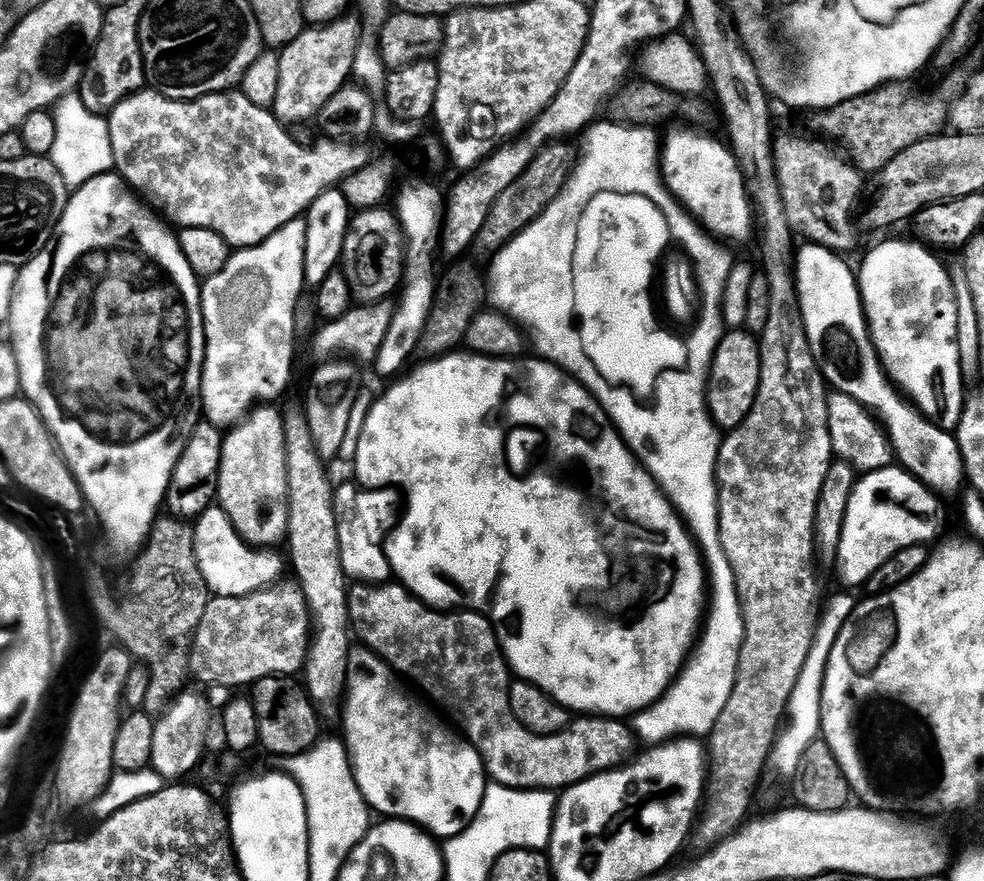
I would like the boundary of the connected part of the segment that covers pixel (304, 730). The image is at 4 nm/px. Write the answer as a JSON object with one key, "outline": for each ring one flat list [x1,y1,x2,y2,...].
{"outline":[[267,676,251,685,250,699,258,714,259,743,279,758,301,756,321,739,320,722,316,718,317,707,297,681,282,676]]}

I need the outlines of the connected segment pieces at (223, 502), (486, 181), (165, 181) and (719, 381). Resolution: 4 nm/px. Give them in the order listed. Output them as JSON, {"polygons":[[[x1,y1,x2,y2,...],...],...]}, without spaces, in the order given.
{"polygons":[[[256,406,224,436,220,477,216,479,218,507,230,518,236,533,253,546,276,546,288,534,288,468,286,423,276,406]],[[508,148,505,152,500,152,497,156,489,155,479,166,471,169,452,188,452,193,447,193,446,207,442,212,442,240,444,236,444,248,452,258,460,258,471,244,475,245,480,238,480,231,486,222,486,214,494,206,494,202,514,182,524,173,526,155,520,148]],[[141,90,113,108,107,122,115,171,133,193,159,209,173,225,214,230,237,249,261,244,291,220,301,219,319,198,316,184,304,180,304,168,308,168,308,163,300,160,304,144,291,140,284,133,285,125,269,109,254,106,239,90,197,100,171,100,160,92]],[[728,330,719,337,716,353,706,372,706,407,712,423,720,430,737,428,750,414,760,385,760,345,748,330]]]}

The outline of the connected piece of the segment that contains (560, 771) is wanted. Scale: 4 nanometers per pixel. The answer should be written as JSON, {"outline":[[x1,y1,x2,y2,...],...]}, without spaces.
{"outline":[[356,582,351,587,347,589,348,623,355,639,357,636,368,647,365,649,379,656,393,673,400,675,401,672,406,679,413,680,457,724,455,727,479,754,485,773,495,783,521,790,563,790,605,771,604,752,608,752,609,769,625,763,628,740,616,726,615,719,580,718,553,736,536,736,516,721,508,701,510,669,488,617,467,610,433,610,399,582]]}

